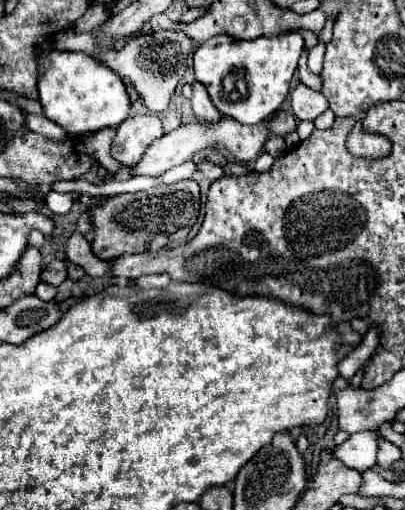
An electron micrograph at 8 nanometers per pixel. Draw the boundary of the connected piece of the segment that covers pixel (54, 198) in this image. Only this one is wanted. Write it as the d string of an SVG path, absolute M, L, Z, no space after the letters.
M52 191L46 201L48 201L48 207L50 207L52 213L64 215L64 213L70 211L70 207L72 207L72 203L76 201L78 195L80 195L80 193L56 193L56 191Z

